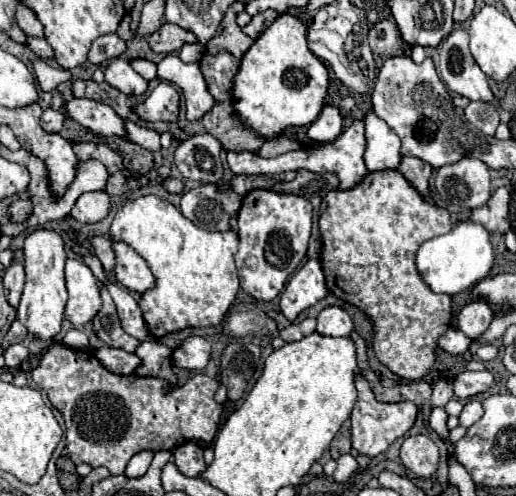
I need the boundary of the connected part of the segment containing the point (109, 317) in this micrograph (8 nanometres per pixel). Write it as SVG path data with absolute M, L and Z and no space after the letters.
M103 287L101 289L101 299L103 299L103 307L101 311L93 317L93 329L95 335L107 345L107 347L115 347L115 349L123 349L127 353L135 353L135 349L139 347L139 341L133 339L131 335L127 335L121 325L119 325L119 317L115 311L115 303L109 295L109 291Z

